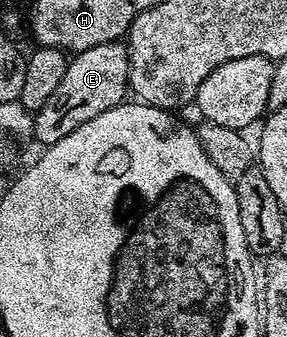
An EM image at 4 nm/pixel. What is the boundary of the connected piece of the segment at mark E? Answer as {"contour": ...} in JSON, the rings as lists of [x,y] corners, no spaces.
{"contour":[[[114,42],[103,46],[91,46],[91,50],[76,53],[66,63],[63,79],[55,94],[33,117],[33,135],[36,143],[48,146],[67,138],[71,130],[91,122],[103,110],[111,110],[122,103],[129,92],[129,50],[124,43]]]}

